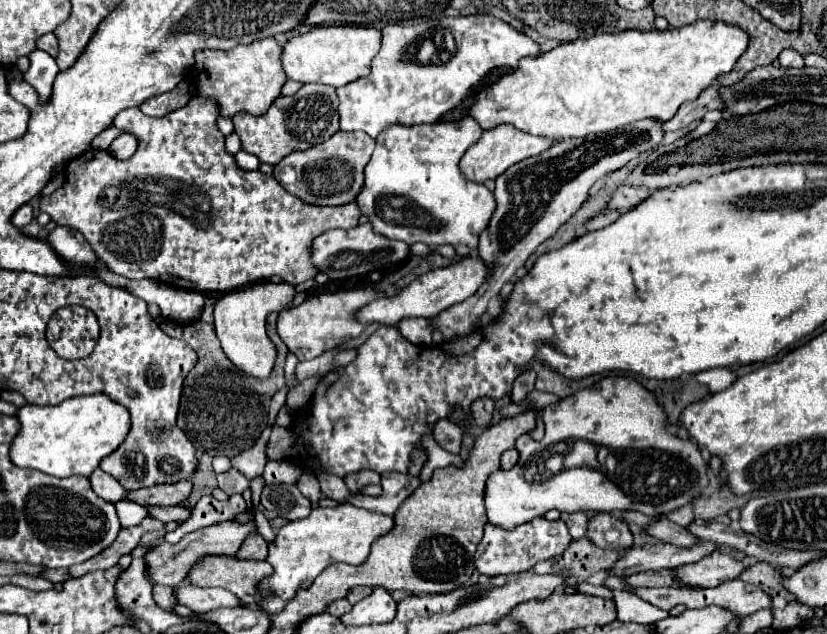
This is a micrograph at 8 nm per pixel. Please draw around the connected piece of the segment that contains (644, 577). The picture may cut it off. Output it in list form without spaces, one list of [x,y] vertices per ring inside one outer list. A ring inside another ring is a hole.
[[[667,569],[637,573],[631,577],[625,577],[625,585],[627,585],[629,593],[635,593],[635,589],[639,589],[639,587],[667,587],[673,583],[675,583],[673,571],[667,571]]]

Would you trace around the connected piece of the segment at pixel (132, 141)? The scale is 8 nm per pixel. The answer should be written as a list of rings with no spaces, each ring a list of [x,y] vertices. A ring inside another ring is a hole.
[[[123,133],[121,137],[117,137],[117,139],[111,143],[109,151],[111,151],[117,159],[129,159],[129,157],[137,151],[137,145],[139,145],[139,141],[137,141],[135,135]]]

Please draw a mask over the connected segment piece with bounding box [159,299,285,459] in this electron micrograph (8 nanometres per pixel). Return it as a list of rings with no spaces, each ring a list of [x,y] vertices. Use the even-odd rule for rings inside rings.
[[[207,299],[201,317],[189,323],[177,323],[163,319],[159,327],[169,333],[171,337],[185,339],[199,355],[197,365],[191,369],[183,383],[183,395],[181,395],[181,409],[179,409],[179,427],[185,431],[185,435],[193,441],[199,453],[209,455],[225,455],[235,457],[241,451],[255,445],[263,429],[267,427],[267,411],[269,401],[275,395],[277,389],[285,385],[283,377],[283,365],[285,365],[285,353],[277,357],[275,367],[267,379],[255,379],[247,373],[241,373],[223,353],[219,339],[213,329],[213,299]]]

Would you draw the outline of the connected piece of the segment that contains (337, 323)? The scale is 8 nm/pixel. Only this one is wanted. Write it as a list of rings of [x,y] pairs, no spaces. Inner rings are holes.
[[[353,289],[353,291],[337,291],[337,293],[317,295],[313,299],[303,301],[297,307],[285,307],[277,319],[277,333],[283,339],[283,343],[289,347],[289,351],[299,357],[299,361],[315,359],[321,353],[333,349],[343,339],[359,337],[361,331],[365,329],[365,325],[361,325],[353,319],[355,311],[361,305],[367,305],[369,301],[373,301],[381,295],[383,293],[379,293],[375,289]]]

